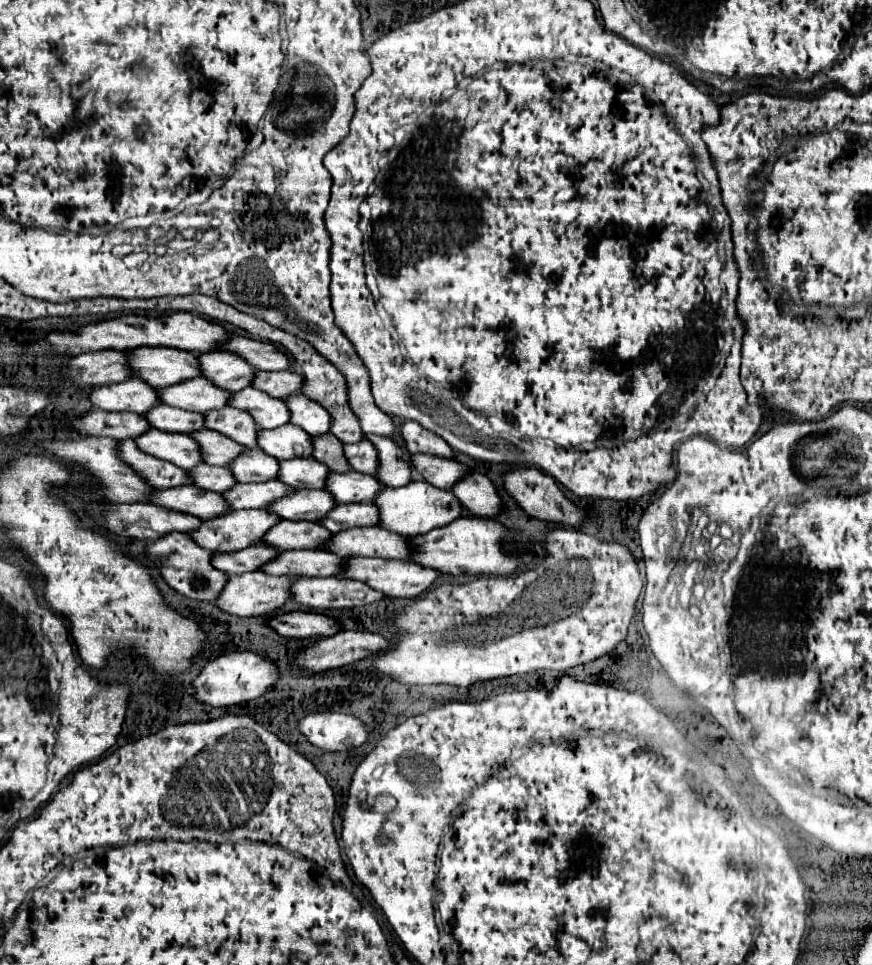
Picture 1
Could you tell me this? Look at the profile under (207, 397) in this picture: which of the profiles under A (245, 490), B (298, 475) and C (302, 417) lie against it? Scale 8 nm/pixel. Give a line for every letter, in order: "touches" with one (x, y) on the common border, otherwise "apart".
A: apart
B: apart
C: apart

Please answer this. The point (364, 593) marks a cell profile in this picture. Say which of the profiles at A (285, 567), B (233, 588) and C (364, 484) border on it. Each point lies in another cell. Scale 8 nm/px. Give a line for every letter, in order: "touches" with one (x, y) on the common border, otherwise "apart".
A: touches (314, 576)
B: touches (290, 591)
C: apart

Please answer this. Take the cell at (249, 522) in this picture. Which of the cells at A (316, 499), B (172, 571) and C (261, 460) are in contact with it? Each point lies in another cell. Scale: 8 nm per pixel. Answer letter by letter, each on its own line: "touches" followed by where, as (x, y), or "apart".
A: touches (274, 513)
B: touches (198, 543)
C: apart

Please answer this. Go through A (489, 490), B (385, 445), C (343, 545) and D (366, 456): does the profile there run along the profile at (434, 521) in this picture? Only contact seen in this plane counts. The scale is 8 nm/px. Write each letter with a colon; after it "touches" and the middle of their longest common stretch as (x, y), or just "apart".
A: touches (457, 499)
B: touches (398, 486)
C: touches (390, 531)
D: apart

